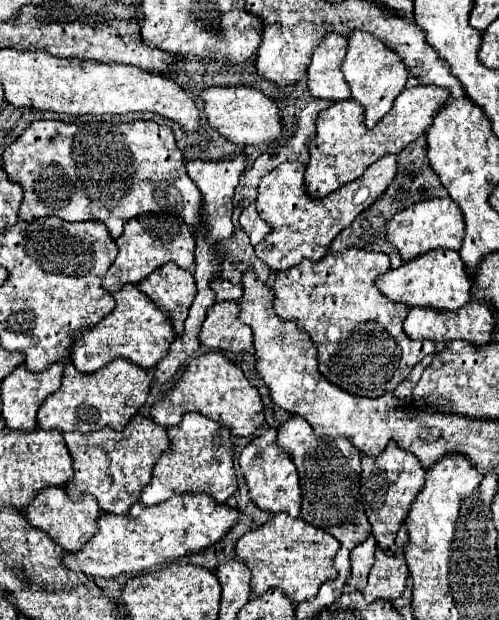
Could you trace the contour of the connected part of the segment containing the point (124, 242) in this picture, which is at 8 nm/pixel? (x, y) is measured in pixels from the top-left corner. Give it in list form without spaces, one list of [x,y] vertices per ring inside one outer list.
[[[148,213],[148,215],[132,217],[126,221],[122,235],[116,239],[116,245],[118,245],[118,257],[102,279],[102,287],[108,293],[118,291],[126,283],[138,285],[142,279],[146,279],[152,271],[156,271],[168,261],[174,261],[182,269],[190,269],[194,265],[196,243],[194,243],[192,229],[184,223],[182,217],[176,215]]]

